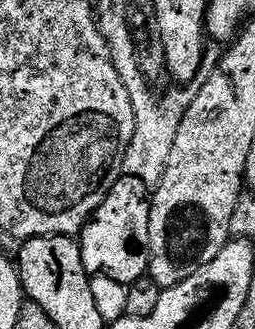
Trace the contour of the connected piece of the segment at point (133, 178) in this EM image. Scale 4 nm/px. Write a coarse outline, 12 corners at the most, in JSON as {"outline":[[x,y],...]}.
{"outline":[[122,174],[79,235],[90,276],[149,270],[150,188]]}

